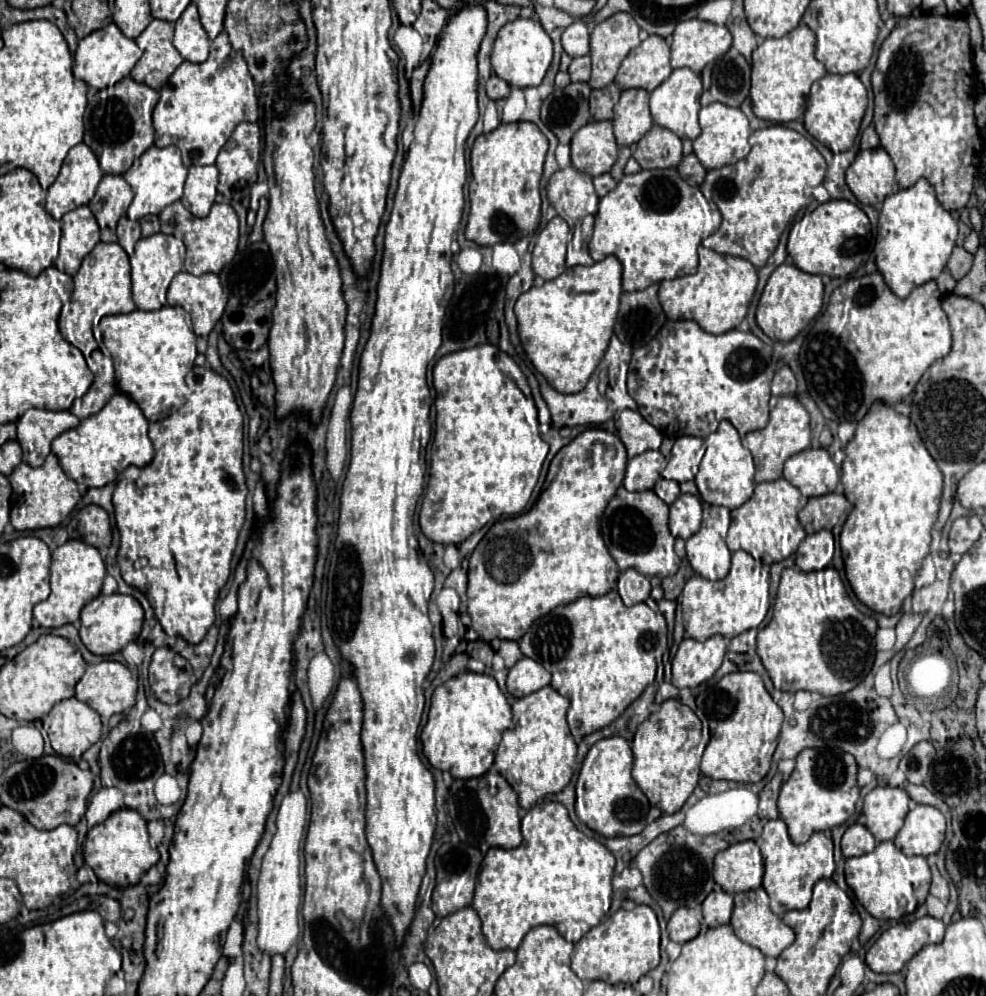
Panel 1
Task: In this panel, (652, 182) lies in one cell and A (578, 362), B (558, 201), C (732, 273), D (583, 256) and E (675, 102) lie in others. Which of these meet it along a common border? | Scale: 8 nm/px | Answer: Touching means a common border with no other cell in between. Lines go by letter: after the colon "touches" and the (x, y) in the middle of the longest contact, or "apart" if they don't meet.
A: touches (620, 265)
B: touches (598, 208)
C: touches (688, 274)
D: touches (589, 240)
E: apart

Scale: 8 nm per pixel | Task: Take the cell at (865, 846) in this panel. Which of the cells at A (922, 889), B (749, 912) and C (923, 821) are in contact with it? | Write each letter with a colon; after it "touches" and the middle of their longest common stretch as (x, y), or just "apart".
A: touches (863, 853)
B: apart
C: apart

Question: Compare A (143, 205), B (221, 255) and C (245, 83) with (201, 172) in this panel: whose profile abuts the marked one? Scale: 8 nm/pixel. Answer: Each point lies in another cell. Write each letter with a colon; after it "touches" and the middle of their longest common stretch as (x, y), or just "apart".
A: touches (184, 183)
B: touches (205, 215)
C: touches (201, 164)

